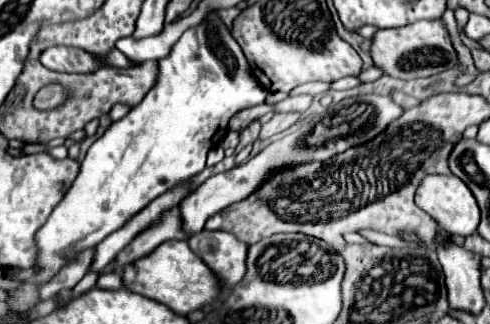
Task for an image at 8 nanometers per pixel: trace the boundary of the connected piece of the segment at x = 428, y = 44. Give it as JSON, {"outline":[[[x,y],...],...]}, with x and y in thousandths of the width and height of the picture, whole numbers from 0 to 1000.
{"outline":[[[853,62],[837,80],[820,86],[796,86],[796,93],[771,93],[759,117],[759,191],[767,210],[776,210],[784,228],[816,247],[841,247],[841,241],[869,241],[886,235],[894,222],[906,222],[922,204],[931,204],[931,154],[918,130],[918,111],[898,62]]]}

